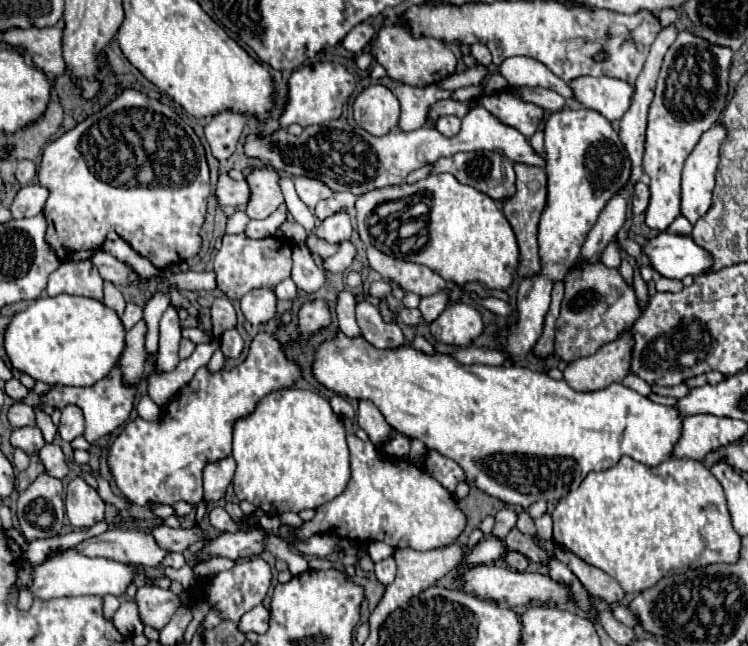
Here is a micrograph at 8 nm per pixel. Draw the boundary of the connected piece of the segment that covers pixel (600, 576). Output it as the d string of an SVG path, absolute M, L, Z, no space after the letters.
M556 545L556 559L564 561L578 575L578 579L584 583L584 587L592 597L602 597L606 603L616 603L624 599L626 593L620 587L620 583L614 577L606 575L602 569L586 565L582 559L578 559L566 549L560 549L558 545Z

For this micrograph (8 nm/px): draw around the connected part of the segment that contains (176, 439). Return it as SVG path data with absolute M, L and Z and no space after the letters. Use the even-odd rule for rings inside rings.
M258 333L250 343L246 361L230 371L210 373L208 367L200 367L194 379L162 407L162 415L156 421L136 417L116 437L108 453L108 465L118 489L126 499L144 507L152 501L156 505L172 505L176 501L186 501L192 507L200 505L204 499L204 465L232 453L234 421L252 413L256 403L268 393L290 387L298 375L300 369L284 357L280 343L268 333Z

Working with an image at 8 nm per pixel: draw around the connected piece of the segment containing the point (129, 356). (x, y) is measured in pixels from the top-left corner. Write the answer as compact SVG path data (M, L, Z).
M142 321L126 333L126 349L122 351L122 357L120 357L120 367L126 383L136 385L144 373L144 365L146 365L144 335L146 335L146 327Z

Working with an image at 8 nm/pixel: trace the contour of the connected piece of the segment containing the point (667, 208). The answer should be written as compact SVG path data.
M688 31L678 33L670 45L658 77L656 95L648 113L644 171L650 177L650 205L646 225L656 231L668 231L680 215L680 175L688 153L696 147L702 133L708 131L722 115L728 99L728 69L732 51L716 47Z

